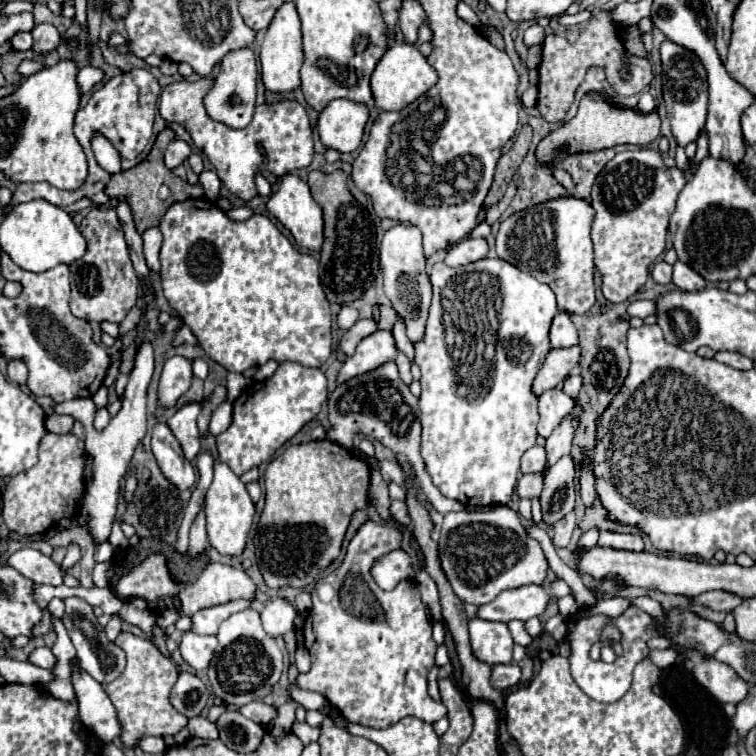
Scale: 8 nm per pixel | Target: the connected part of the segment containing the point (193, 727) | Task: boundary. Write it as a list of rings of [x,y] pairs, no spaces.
[[[203,716],[191,718],[189,724],[187,724],[187,728],[189,728],[189,732],[191,732],[193,736],[199,736],[199,738],[211,738],[211,740],[219,738],[219,730],[215,728],[215,724],[209,722],[209,720],[203,718]]]

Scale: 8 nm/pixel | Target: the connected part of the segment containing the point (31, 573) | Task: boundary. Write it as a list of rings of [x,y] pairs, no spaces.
[[[23,548],[7,558],[7,566],[13,566],[19,570],[23,576],[31,578],[37,584],[61,584],[63,572],[61,568],[47,556],[43,556],[39,550],[33,548]]]

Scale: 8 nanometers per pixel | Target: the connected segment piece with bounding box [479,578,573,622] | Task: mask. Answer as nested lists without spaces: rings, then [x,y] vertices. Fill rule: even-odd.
[[[555,578],[551,584],[529,584],[515,590],[501,592],[493,602],[479,606],[479,616],[483,620],[529,620],[533,616],[541,616],[549,606],[549,600],[571,596],[571,588],[565,580]]]

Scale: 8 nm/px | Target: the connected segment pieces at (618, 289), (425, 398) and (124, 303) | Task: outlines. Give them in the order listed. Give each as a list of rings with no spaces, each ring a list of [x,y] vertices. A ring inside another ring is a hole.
[[[649,148],[619,152],[611,162],[607,162],[607,166],[595,178],[593,188],[591,188],[591,206],[595,210],[595,218],[591,224],[593,258],[601,274],[601,292],[609,302],[613,304],[625,302],[645,284],[649,276],[649,266],[665,250],[667,224],[675,210],[677,194],[681,192],[685,182],[687,182],[685,174],[681,170],[665,168],[661,154]]]
[[[485,258],[461,268],[449,268],[443,262],[437,262],[433,264],[429,278],[433,284],[433,302],[429,308],[425,338],[415,344],[415,362],[421,368],[423,388],[419,398],[423,426],[421,456],[433,484],[443,496],[459,500],[465,506],[503,506],[515,492],[519,460],[537,438],[537,396],[533,396],[531,384],[551,350],[549,326],[559,312],[555,294],[547,284],[541,284],[501,258]],[[483,272],[499,280],[501,306],[497,308],[497,338],[493,326],[485,328],[469,320],[469,310],[465,306],[471,288],[475,288],[475,280]]]
[[[111,198],[105,210],[91,208],[83,218],[79,230],[87,240],[87,252],[81,260],[73,262],[71,268],[71,312],[87,322],[121,322],[127,312],[139,300],[139,278],[133,270],[129,248],[123,238],[121,222],[117,218],[117,200]]]

